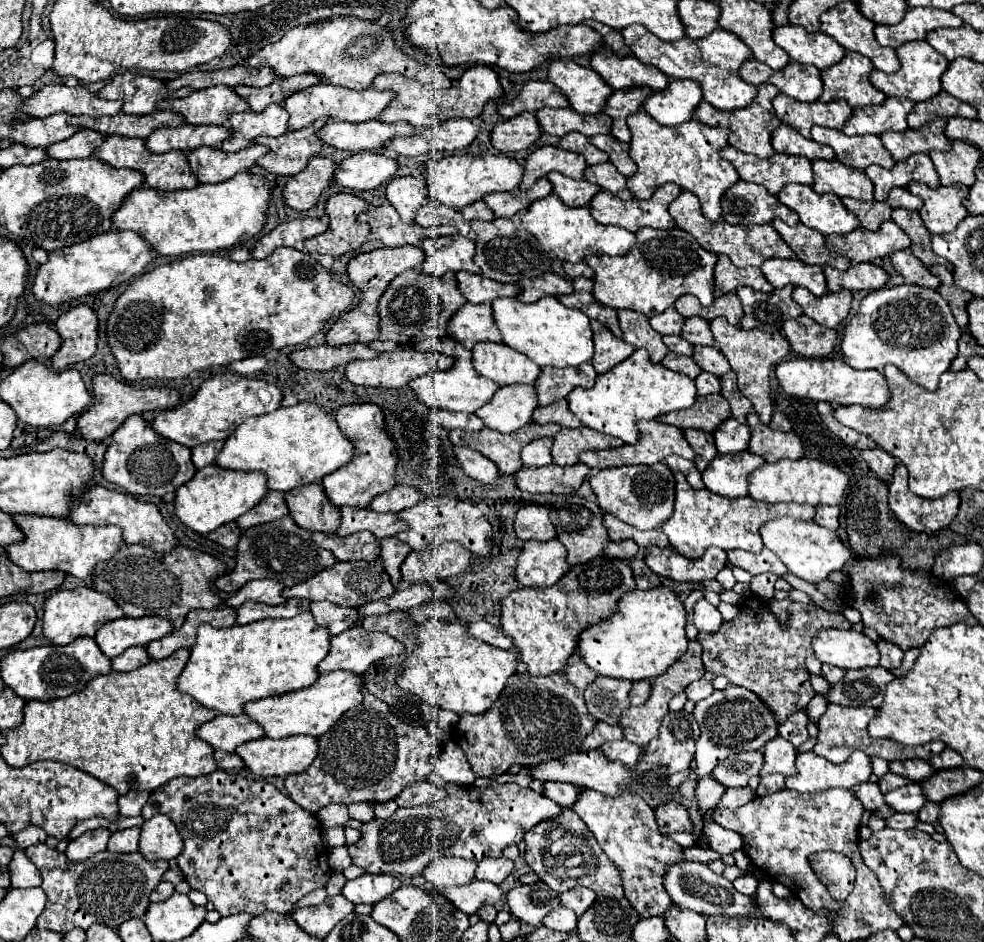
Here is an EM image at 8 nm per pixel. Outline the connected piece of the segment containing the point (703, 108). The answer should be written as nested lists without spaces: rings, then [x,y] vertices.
[[[762,83],[758,87],[758,95],[752,101],[750,107],[738,109],[738,111],[718,111],[716,107],[710,107],[710,103],[702,101],[696,107],[696,117],[710,125],[710,127],[726,127],[730,129],[730,145],[744,151],[744,153],[754,153],[758,157],[770,157],[774,155],[774,147],[772,147],[772,131],[780,125],[780,119],[774,115],[774,107],[772,107],[772,99],[778,95],[780,91],[770,85],[770,83]]]

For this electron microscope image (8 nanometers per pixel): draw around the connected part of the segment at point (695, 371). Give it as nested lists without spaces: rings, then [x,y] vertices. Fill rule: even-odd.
[[[668,353],[662,361],[662,365],[666,365],[668,369],[672,371],[678,371],[678,373],[684,373],[688,375],[690,379],[696,379],[700,375],[700,367],[694,363],[692,357],[684,357],[684,355],[676,355],[676,353]]]

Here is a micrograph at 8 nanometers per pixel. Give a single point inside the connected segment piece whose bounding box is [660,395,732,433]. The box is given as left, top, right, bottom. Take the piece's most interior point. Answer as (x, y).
(708, 413)

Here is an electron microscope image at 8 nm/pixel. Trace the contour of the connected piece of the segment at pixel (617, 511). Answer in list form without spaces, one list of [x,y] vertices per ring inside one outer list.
[[[666,463],[630,465],[618,469],[608,467],[592,475],[590,485],[598,497],[598,505],[606,513],[644,531],[662,527],[674,509],[674,473],[666,467]]]

